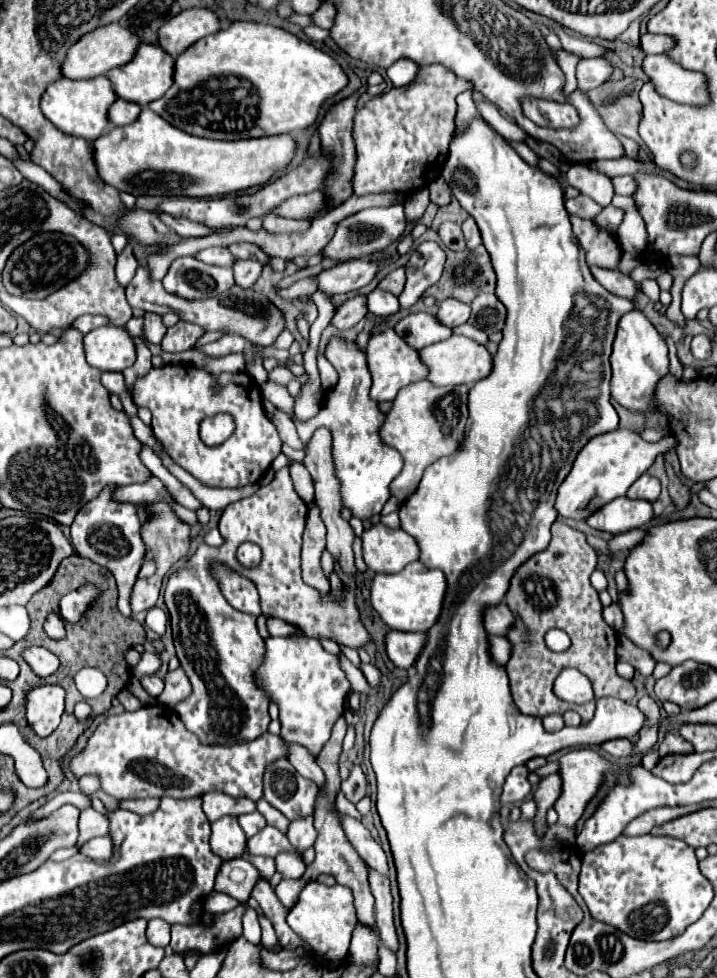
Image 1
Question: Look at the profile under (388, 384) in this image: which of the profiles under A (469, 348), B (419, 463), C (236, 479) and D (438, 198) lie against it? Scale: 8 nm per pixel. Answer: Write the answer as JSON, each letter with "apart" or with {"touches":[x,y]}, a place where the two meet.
{"A":{"touches":[424,363]},"B":{"touches":[408,385]},"C":"apart","D":"apart"}

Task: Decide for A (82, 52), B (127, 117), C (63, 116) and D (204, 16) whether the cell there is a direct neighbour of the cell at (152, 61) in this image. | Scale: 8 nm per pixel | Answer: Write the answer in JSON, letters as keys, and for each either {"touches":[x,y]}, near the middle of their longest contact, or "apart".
{"A":{"touches":[127,62]},"B":{"touches":[131,101]},"C":{"touches":[113,86]},"D":{"touches":[166,50]}}

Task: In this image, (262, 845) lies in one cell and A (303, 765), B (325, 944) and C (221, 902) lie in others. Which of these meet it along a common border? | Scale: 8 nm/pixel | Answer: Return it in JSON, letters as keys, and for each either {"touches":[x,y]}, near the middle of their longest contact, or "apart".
{"A":"apart","B":"apart","C":"apart"}

